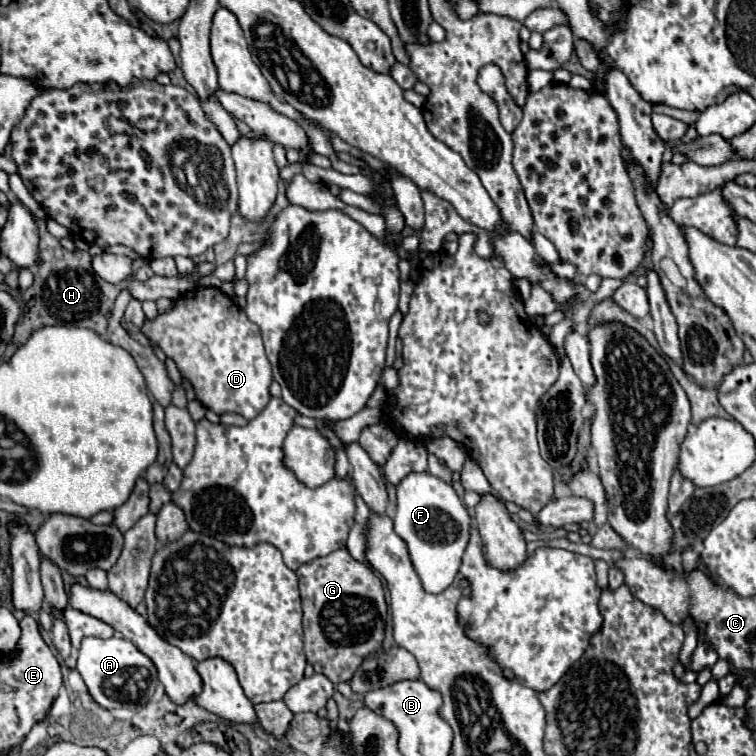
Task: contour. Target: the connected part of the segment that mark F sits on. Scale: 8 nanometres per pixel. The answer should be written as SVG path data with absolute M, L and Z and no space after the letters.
M413 472L397 486L395 532L405 540L411 562L427 592L439 594L453 584L469 540L469 524L471 516L463 508L457 492L437 476Z

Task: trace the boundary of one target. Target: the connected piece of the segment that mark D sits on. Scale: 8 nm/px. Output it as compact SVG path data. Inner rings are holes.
M201 286L197 290L191 290L191 292L183 294L183 298L173 302L171 310L159 312L159 316L153 318L153 320L147 318L145 324L141 326L141 332L153 344L157 344L165 352L167 358L171 358L177 364L181 376L193 386L193 392L195 392L197 400L205 408L213 410L215 414L221 416L225 412L235 412L235 414L241 414L247 420L253 420L257 414L261 414L261 410L271 400L269 386L271 386L273 378L271 378L269 360L267 360L265 350L263 350L261 330L219 288Z

